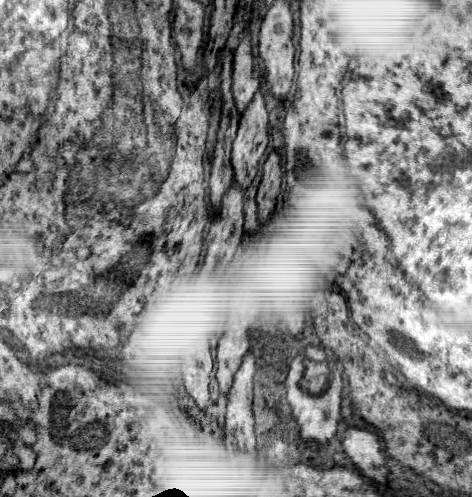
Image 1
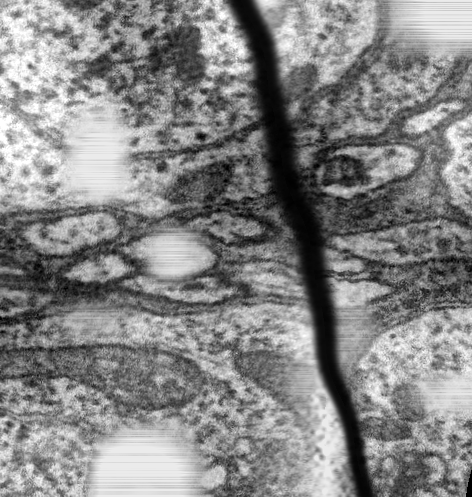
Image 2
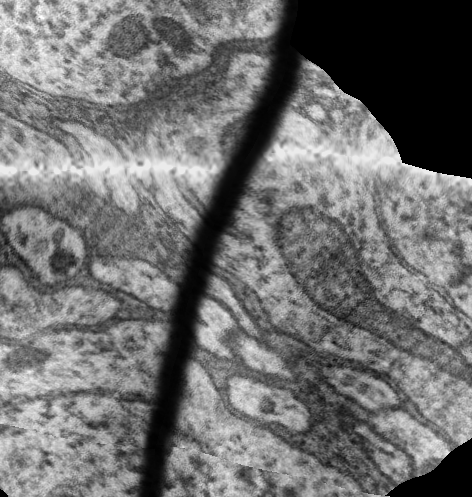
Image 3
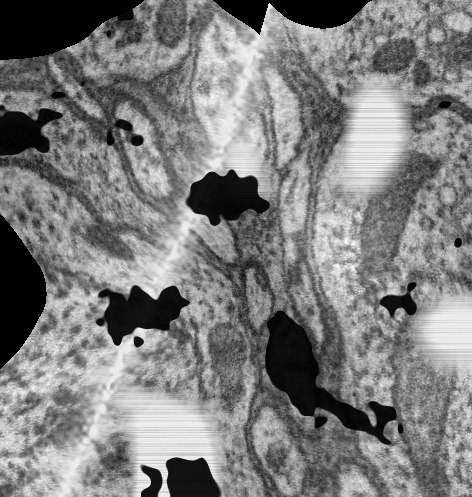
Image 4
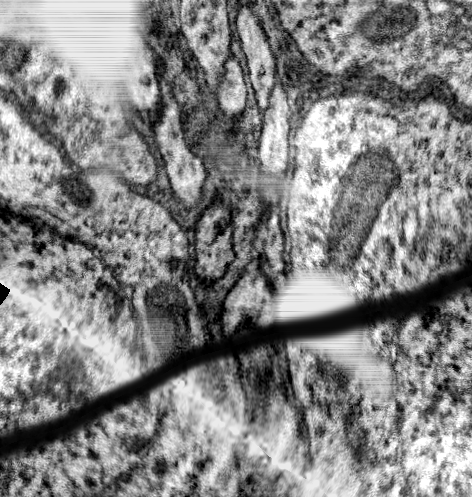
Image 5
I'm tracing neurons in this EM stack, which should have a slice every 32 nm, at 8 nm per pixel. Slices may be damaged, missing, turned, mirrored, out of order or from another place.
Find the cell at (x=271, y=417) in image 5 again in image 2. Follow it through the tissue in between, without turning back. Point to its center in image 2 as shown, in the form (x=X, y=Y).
(x=3, y=303)

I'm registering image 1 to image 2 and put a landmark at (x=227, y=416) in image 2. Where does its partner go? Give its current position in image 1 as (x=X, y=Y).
(x=88, y=230)

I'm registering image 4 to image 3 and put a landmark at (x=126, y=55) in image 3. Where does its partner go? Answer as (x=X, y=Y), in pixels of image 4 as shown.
(x=380, y=71)

